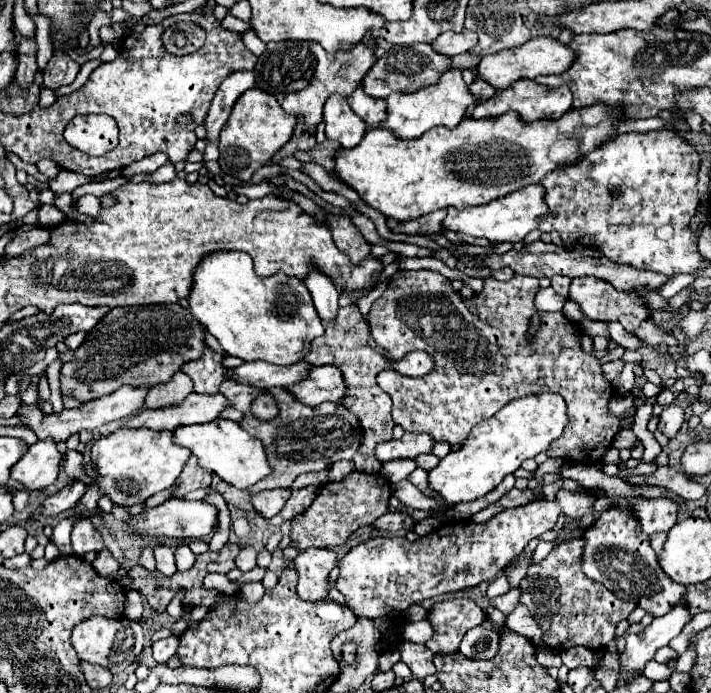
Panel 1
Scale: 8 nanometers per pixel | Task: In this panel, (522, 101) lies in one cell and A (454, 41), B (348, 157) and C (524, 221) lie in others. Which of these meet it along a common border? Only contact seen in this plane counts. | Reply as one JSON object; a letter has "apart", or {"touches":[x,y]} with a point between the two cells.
{"A":"apart","B":{"touches":[520,116]},"C":"apart"}

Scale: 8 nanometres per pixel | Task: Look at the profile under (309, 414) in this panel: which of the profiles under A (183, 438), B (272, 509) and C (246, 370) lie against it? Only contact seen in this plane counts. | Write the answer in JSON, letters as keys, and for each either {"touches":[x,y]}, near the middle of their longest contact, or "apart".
{"A":{"touches":[263,450]},"B":{"touches":[270,489]},"C":{"touches":[278,386]}}

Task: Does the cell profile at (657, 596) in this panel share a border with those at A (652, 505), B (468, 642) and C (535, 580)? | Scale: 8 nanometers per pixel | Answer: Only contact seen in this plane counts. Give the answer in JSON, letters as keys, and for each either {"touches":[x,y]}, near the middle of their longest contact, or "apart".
{"A":{"touches":[630,513]},"B":"apart","C":{"touches":[596,580]}}

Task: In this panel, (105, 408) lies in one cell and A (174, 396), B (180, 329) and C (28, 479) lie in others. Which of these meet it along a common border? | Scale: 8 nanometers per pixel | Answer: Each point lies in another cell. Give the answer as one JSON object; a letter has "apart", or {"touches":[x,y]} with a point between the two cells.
{"A":{"touches":[145,397]},"B":{"touches":[115,390]},"C":{"touches":[49,438]}}

